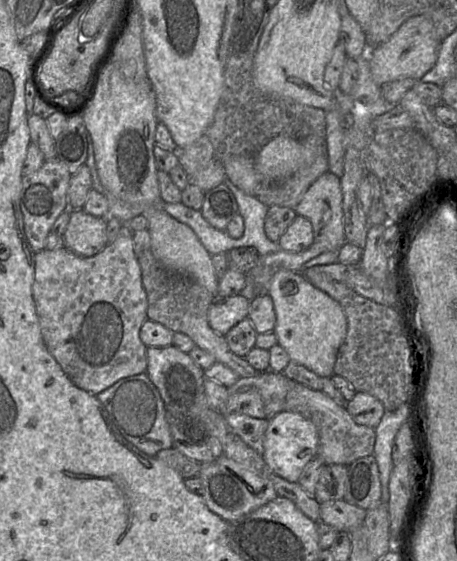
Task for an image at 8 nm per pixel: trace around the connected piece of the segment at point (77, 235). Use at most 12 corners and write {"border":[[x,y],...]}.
{"border":[[70,209],[64,246],[82,257],[107,244],[107,221]]}

